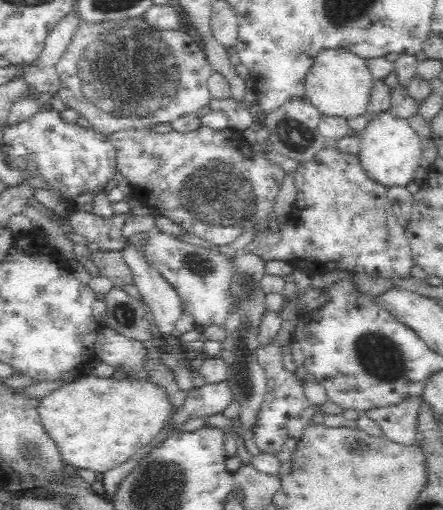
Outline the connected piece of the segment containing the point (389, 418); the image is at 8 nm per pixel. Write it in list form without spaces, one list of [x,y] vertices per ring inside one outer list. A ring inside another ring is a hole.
[[[422,395],[411,396],[397,405],[379,407],[365,414],[381,426],[382,433],[387,438],[400,444],[410,444],[418,438],[417,425],[424,401]]]

